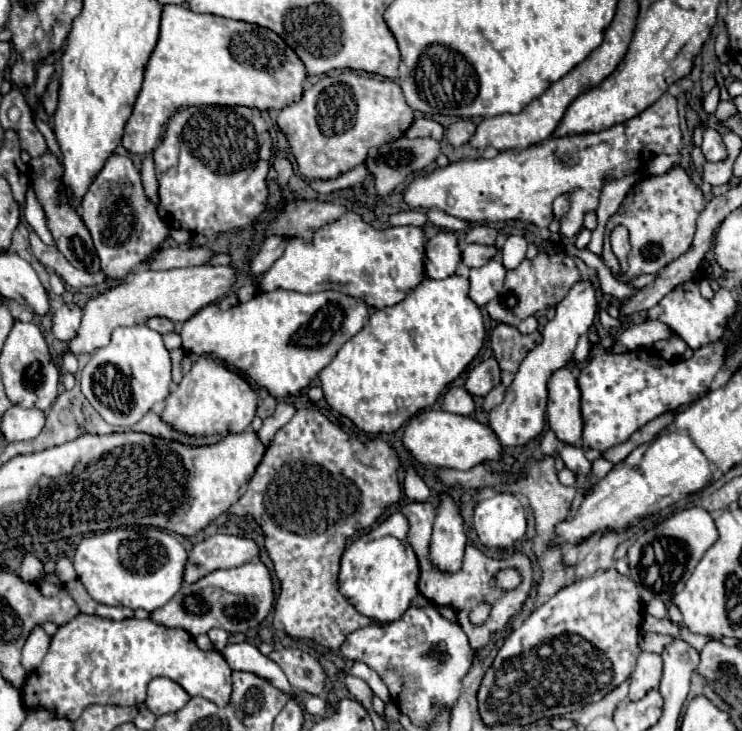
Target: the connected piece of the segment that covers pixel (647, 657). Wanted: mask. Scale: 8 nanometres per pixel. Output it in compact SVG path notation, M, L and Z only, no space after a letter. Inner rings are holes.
M642 651L638 657L638 665L630 677L630 699L642 699L650 689L658 687L662 679L662 657L658 653Z

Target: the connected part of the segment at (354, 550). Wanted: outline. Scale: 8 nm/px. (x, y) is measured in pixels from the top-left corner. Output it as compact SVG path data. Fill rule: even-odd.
M402 513L390 515L380 527L356 539L342 555L338 573L338 591L362 615L378 621L392 623L404 615L410 601L418 595L418 561L406 541L410 523Z

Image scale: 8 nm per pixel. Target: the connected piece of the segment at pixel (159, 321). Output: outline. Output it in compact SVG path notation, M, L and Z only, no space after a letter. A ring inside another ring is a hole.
M152 317L152 319L146 319L146 325L158 333L170 333L174 331L174 323L170 319L164 319L164 317Z

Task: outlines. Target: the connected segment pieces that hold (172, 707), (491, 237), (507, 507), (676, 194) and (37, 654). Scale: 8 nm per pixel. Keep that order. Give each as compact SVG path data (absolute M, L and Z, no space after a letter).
M156 677L148 683L148 697L146 707L156 715L166 715L182 709L190 701L190 695L172 679Z
M476 225L466 233L466 243L478 243L478 245L494 245L496 231L488 225Z
M496 493L474 509L474 531L484 547L510 549L526 533L526 511L512 493Z
M672 167L670 171L666 171L664 175L656 175L656 177L646 177L642 179L642 183L638 187L634 187L632 193L626 195L624 203L620 205L618 213L610 217L608 225L606 225L606 237L604 237L604 263L610 267L610 271L616 275L620 269L620 263L616 259L616 255L610 249L610 233L618 227L624 225L630 233L630 253L628 253L628 273L620 275L620 281L628 281L632 277L638 275L646 275L646 273L658 273L662 267L666 267L670 261L678 259L684 251L688 251L688 247L692 245L692 237L696 231L696 217L700 215L700 211L704 209L704 195L702 191L692 183L692 179L686 175L686 171L682 167Z
M40 625L34 627L22 649L22 667L26 671L34 671L42 663L48 647L50 647L50 637L46 635L46 631Z

